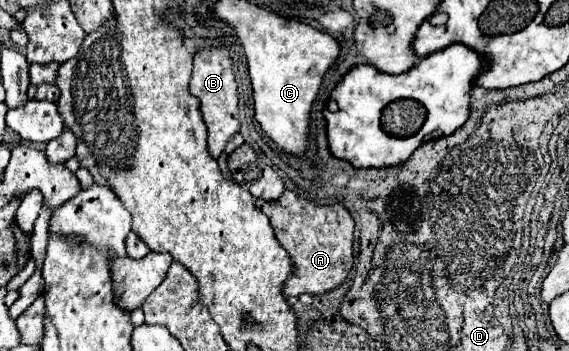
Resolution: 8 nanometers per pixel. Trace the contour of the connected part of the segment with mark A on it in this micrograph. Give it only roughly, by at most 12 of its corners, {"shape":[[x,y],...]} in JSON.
{"shape":[[296,192],[256,206],[294,272],[284,296],[324,294],[352,268],[354,220]]}

